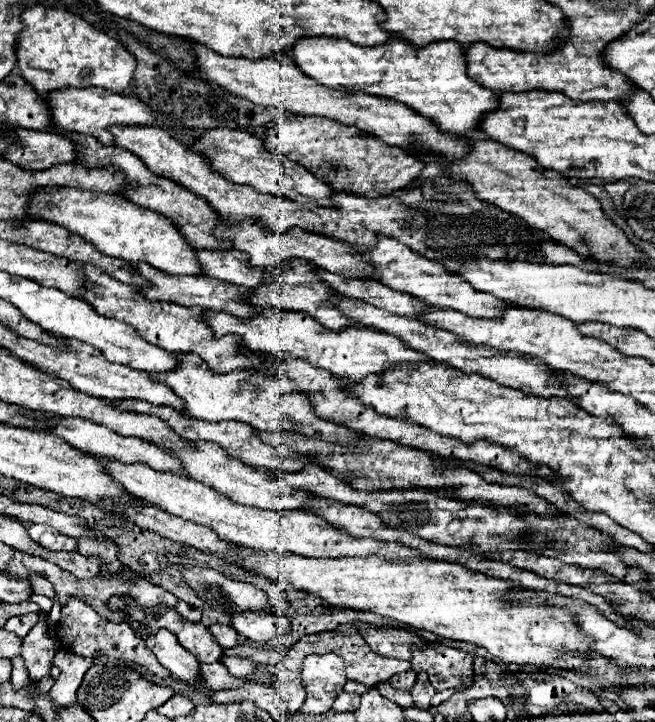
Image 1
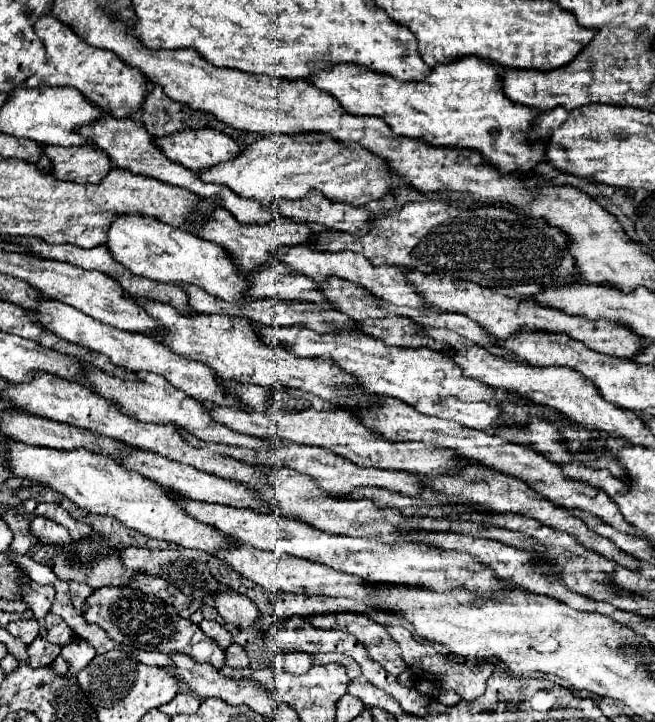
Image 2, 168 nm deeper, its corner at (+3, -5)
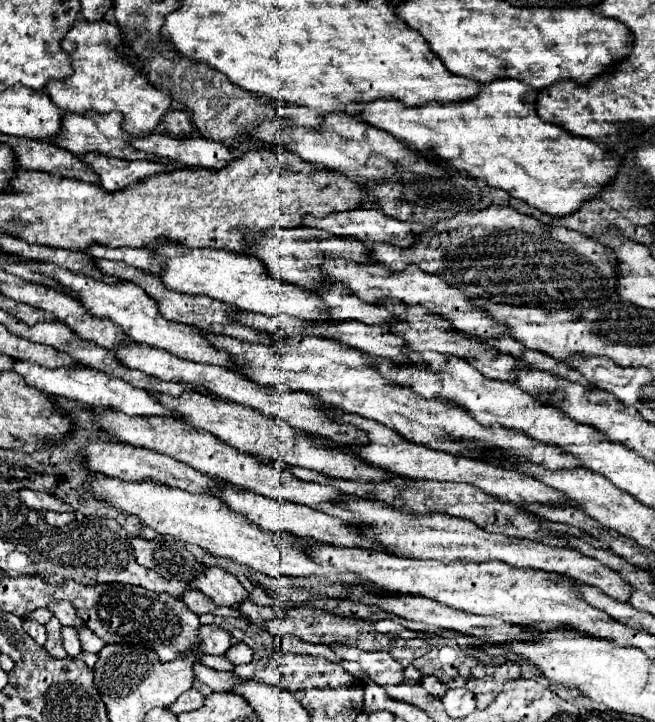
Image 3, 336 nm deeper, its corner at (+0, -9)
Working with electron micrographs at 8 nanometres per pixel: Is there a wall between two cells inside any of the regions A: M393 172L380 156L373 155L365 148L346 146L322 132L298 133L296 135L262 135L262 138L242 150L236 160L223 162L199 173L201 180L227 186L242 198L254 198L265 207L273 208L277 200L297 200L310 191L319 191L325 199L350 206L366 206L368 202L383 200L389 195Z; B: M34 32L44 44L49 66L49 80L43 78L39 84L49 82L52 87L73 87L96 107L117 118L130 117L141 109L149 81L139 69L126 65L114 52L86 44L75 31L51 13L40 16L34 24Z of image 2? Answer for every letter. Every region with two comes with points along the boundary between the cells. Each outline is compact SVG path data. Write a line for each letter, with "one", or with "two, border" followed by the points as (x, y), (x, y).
A: one
B: one

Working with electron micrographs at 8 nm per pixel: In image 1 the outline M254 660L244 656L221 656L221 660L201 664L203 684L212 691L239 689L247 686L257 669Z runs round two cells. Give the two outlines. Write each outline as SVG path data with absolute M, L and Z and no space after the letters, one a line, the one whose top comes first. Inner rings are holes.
M223 655L221 656L221 661L227 667L229 673L235 677L247 677L252 680L257 669L257 664L254 663L254 660L244 656Z
M221 660L210 664L201 664L201 678L203 684L212 691L239 689L239 687L247 686L250 679L247 677L235 677L230 674L227 667Z

